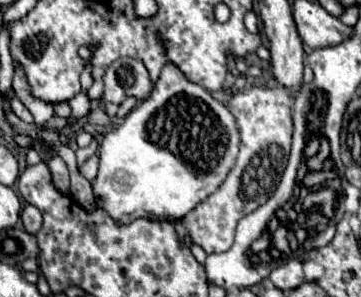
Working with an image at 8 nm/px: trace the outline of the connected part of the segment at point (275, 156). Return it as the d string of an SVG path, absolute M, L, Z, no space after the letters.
M249 87L231 95L231 99L227 101L227 109L237 119L237 127L241 133L239 157L223 185L205 201L201 201L191 213L175 221L175 231L183 245L183 239L189 237L195 245L203 247L207 255L227 251L233 245L239 219L267 203L267 199L275 193L289 159L293 131L291 103L293 97L285 87Z

